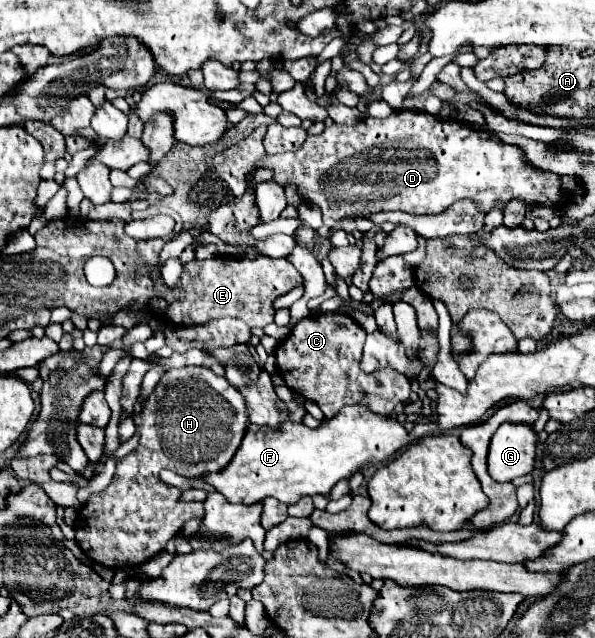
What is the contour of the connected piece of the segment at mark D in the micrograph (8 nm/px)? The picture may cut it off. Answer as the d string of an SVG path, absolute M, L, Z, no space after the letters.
M396 111L388 119L366 117L356 125L332 125L326 127L318 137L308 135L302 149L288 155L266 155L262 147L266 125L260 125L240 143L220 151L212 159L212 165L216 175L230 187L234 197L242 197L246 193L244 177L254 165L272 169L274 171L272 181L276 181L282 187L288 185L296 187L298 195L304 201L314 203L322 209L326 225L332 225L342 217L368 215L376 211L404 211L410 215L440 213L460 199L474 199L482 211L490 211L496 205L496 201L508 203L512 197L520 197L528 205L544 205L544 207L556 207L564 201L558 175L546 171L540 173L534 165L526 161L522 149L500 141L496 135L470 129L464 123L458 121L450 123L438 119L440 117L434 117L430 113Z

